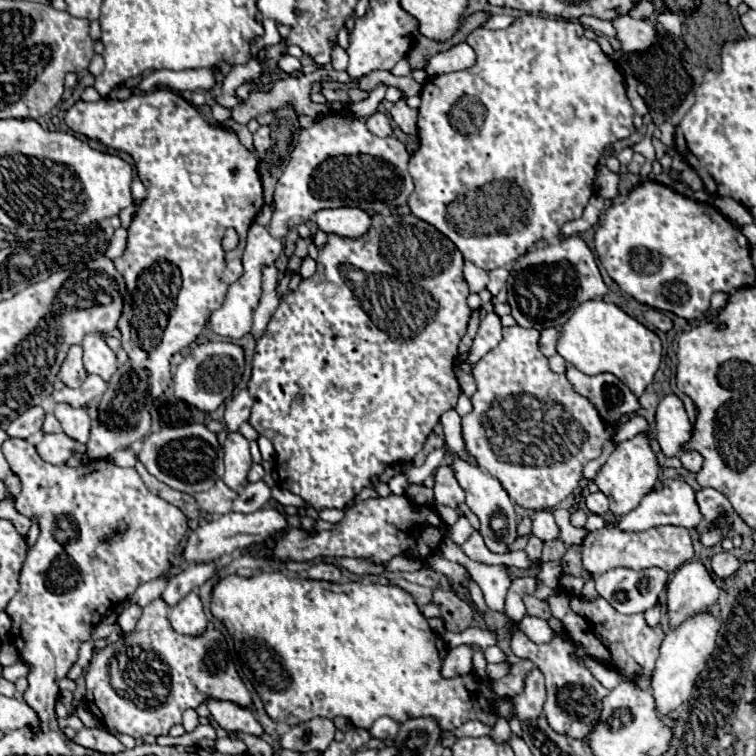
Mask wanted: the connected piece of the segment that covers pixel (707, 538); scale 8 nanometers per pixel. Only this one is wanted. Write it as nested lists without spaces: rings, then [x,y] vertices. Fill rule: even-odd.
[[[710,487],[696,491],[696,503],[702,513],[702,521],[694,527],[698,541],[704,547],[714,547],[722,543],[722,539],[728,537],[728,533],[732,531],[732,523],[736,517],[734,507],[720,491]]]

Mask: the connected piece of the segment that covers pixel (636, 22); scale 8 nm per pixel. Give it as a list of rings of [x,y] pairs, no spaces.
[[[620,15],[612,21],[612,25],[618,33],[618,41],[630,53],[648,51],[648,47],[652,47],[652,43],[656,43],[658,31],[648,21],[640,21],[640,19],[632,19],[628,15]]]

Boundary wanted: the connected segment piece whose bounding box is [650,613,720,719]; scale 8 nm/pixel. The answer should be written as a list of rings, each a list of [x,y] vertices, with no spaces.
[[[698,613],[696,617],[682,623],[678,629],[672,629],[664,637],[660,647],[660,657],[650,675],[650,689],[656,701],[656,713],[660,715],[660,719],[670,715],[674,709],[678,709],[684,701],[690,699],[700,671],[704,669],[708,657],[716,647],[718,629],[720,629],[720,623],[712,613]]]

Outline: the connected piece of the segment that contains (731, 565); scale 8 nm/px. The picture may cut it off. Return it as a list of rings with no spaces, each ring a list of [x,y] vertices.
[[[724,551],[724,553],[716,553],[712,557],[712,573],[718,577],[718,579],[728,579],[728,577],[734,577],[738,571],[740,571],[740,559],[734,557],[732,553]]]

